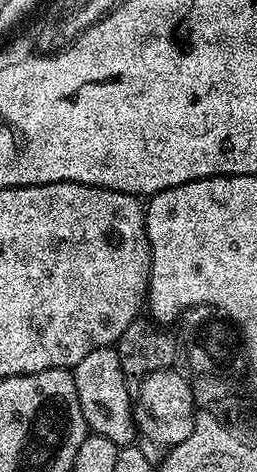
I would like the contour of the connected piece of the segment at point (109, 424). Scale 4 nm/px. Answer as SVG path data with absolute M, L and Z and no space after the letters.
M116 347L91 350L91 354L87 354L87 358L83 358L83 362L79 362L71 371L86 429L94 436L111 438L111 442L118 446L134 443L138 435L137 425L134 424L134 397L131 395L131 385L120 366Z

